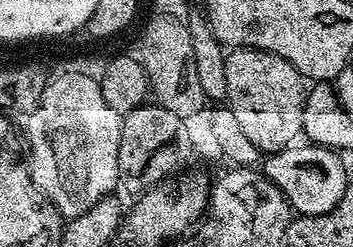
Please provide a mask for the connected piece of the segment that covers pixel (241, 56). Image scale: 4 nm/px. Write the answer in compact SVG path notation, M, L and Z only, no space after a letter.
M237 48L225 58L227 105L243 132L266 155L277 154L294 145L302 133L307 86L291 63L265 50Z

